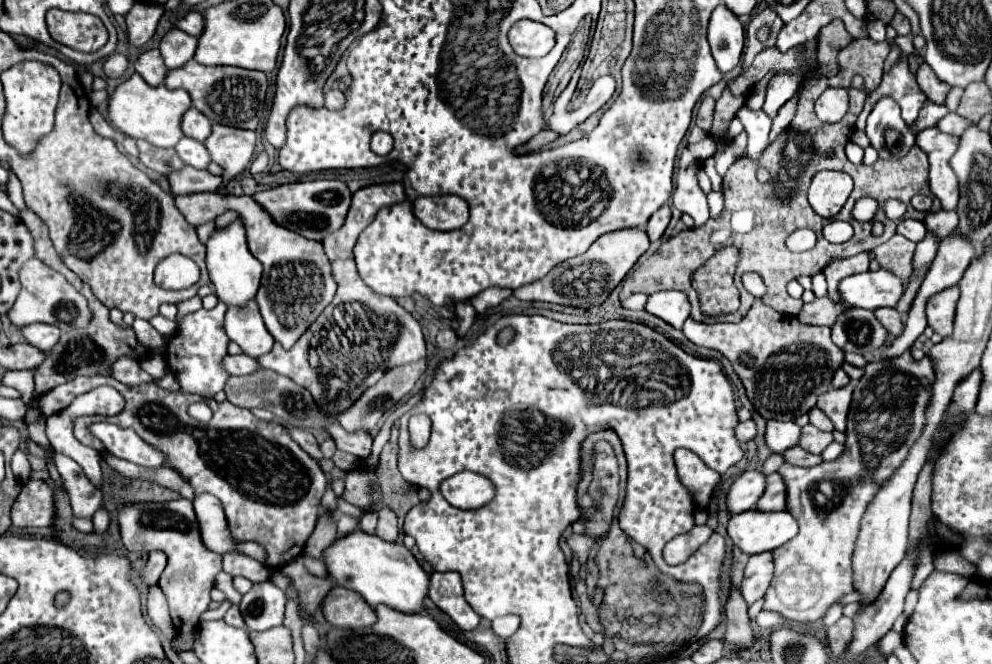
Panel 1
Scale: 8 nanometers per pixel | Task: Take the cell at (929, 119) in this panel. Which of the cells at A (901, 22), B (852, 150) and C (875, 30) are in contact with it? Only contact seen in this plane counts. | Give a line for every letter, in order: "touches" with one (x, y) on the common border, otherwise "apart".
A: apart
B: apart
C: apart

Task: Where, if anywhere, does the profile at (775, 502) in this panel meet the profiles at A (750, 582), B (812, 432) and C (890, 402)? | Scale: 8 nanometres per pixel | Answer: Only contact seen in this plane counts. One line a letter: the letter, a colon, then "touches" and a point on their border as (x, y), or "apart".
A: apart
B: apart
C: touches (785, 488)

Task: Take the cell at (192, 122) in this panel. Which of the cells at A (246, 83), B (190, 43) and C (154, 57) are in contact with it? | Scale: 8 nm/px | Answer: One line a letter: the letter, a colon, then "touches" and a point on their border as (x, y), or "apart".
A: touches (202, 113)
B: apart
C: apart

